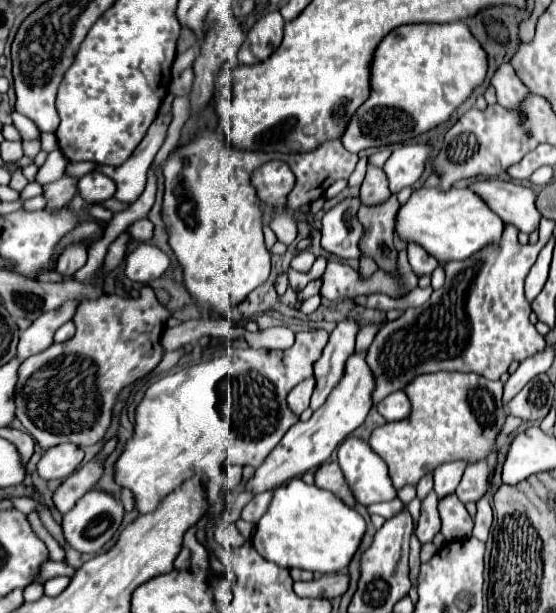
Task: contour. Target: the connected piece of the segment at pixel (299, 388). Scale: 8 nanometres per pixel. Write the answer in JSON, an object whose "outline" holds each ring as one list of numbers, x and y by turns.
{"outline":[[306,379,304,383,298,383,290,393,288,393,288,407,294,415,300,417,302,411,306,411,310,405,310,398,314,389,314,379]]}

